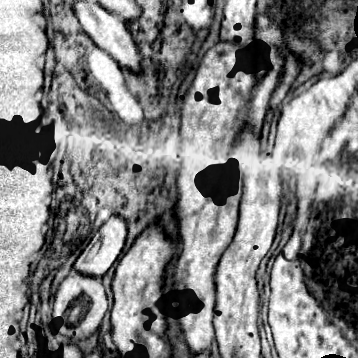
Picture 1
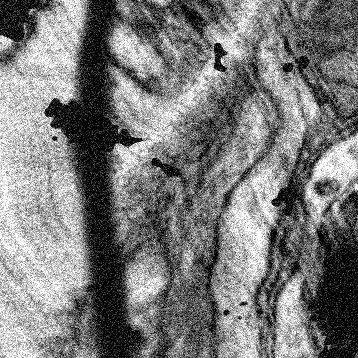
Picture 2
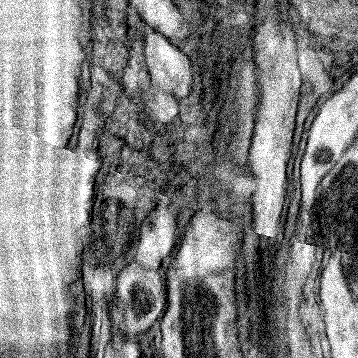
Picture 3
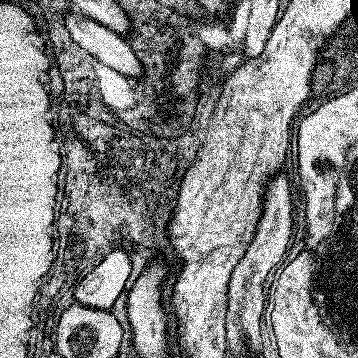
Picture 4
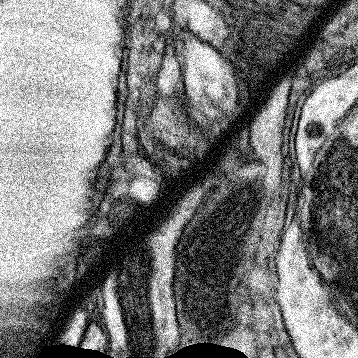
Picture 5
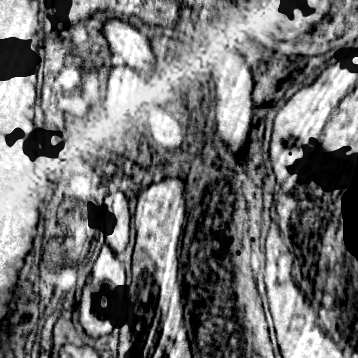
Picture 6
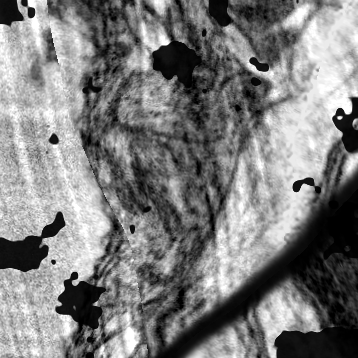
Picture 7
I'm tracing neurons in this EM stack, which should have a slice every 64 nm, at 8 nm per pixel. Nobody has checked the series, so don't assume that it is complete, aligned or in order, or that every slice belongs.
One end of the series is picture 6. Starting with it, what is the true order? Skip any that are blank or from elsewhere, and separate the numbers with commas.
6, 5, 3, 2, 1, 4, 7

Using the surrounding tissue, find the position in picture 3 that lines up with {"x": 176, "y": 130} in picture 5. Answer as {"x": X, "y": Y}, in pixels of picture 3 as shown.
{"x": 135, "y": 127}

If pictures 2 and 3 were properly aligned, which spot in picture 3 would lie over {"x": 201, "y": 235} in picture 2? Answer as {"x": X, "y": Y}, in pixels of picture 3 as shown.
{"x": 228, "y": 208}

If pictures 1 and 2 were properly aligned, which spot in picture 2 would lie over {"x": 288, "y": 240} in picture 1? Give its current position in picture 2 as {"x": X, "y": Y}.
{"x": 291, "y": 274}

